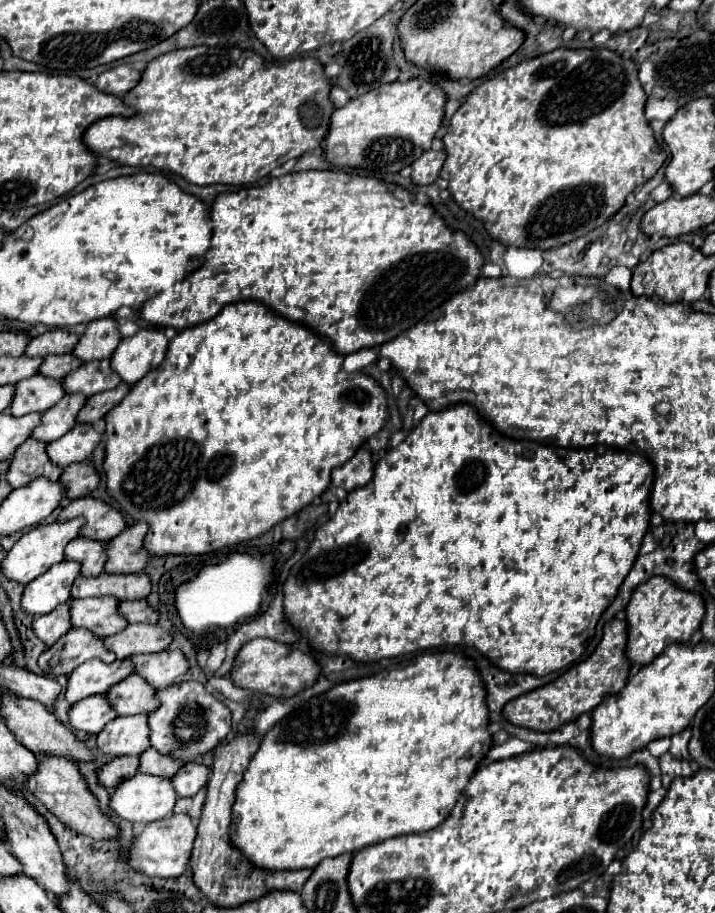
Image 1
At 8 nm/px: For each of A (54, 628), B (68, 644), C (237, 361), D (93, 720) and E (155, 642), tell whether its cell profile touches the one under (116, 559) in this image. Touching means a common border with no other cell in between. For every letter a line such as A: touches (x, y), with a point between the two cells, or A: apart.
A: apart
B: apart
C: touches (145, 535)
D: apart
E: apart

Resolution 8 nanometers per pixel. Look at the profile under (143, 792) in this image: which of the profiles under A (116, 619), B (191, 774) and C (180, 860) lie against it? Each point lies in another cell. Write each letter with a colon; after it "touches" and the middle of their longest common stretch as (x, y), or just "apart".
A: apart
B: touches (174, 787)
C: touches (156, 820)

